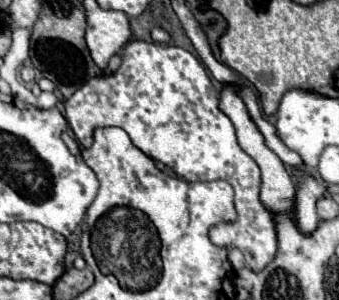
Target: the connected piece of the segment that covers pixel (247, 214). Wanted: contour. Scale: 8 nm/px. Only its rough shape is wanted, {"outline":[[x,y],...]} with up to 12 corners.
{"outline":[[131,39],[65,103],[75,139],[115,125],[185,181],[227,181],[213,225],[253,271],[277,251],[259,167],[205,67]]}

